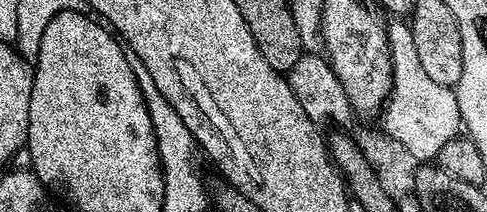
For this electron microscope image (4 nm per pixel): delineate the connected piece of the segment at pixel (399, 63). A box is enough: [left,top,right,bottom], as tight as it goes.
[383,20,463,160]

